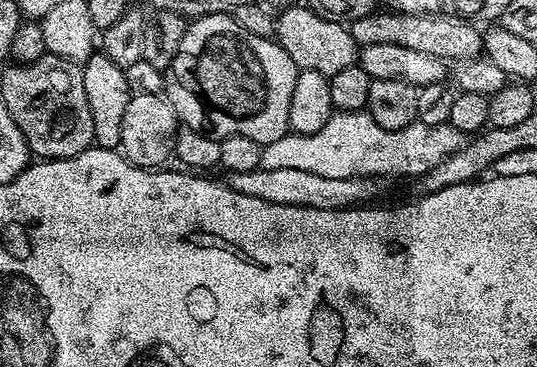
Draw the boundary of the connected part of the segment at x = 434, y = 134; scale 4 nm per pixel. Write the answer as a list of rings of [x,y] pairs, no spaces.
[[[337,111],[323,129],[310,135],[288,134],[261,148],[261,166],[265,169],[304,169],[323,177],[382,177],[410,175],[416,177],[433,169],[451,153],[465,146],[467,137],[451,124],[423,125],[416,122],[403,129],[383,129],[375,125],[365,111]]]

